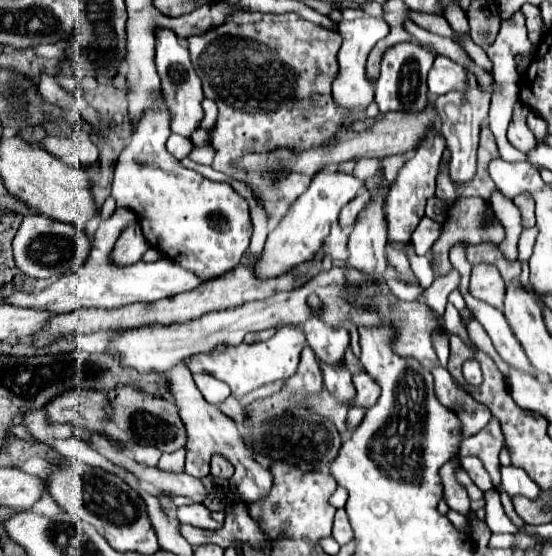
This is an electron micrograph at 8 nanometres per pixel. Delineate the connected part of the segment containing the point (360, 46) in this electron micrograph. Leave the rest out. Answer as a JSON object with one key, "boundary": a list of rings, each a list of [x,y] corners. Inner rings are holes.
{"boundary":[[[365,16],[365,18],[359,18],[359,20],[353,20],[353,22],[345,22],[341,20],[337,24],[337,30],[343,38],[343,46],[337,54],[337,60],[339,60],[339,72],[337,72],[337,78],[333,80],[333,100],[335,104],[345,110],[345,116],[343,116],[343,122],[341,122],[341,130],[337,130],[337,136],[339,134],[345,134],[355,122],[361,120],[363,112],[367,110],[367,106],[373,102],[373,82],[367,78],[367,56],[371,52],[371,48],[389,34],[389,26],[383,18],[371,18],[371,16]]]}

